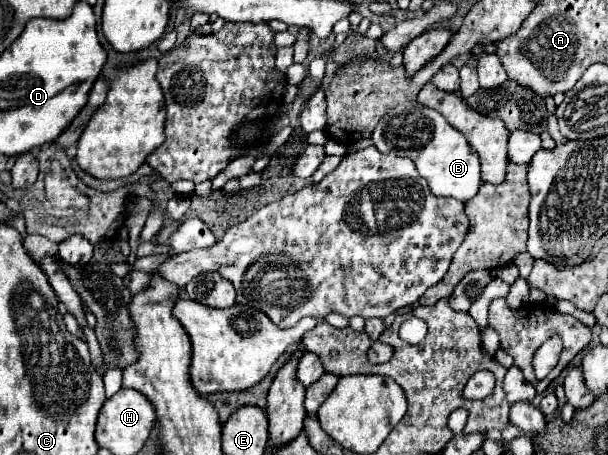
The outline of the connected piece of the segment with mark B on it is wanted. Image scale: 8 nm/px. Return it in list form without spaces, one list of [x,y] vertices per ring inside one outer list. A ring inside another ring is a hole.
[[[403,102],[391,110],[375,128],[371,140],[379,152],[411,158],[419,176],[427,180],[431,192],[437,196],[451,196],[459,202],[469,202],[481,186],[481,166],[477,152],[439,112],[425,108],[419,102]]]

